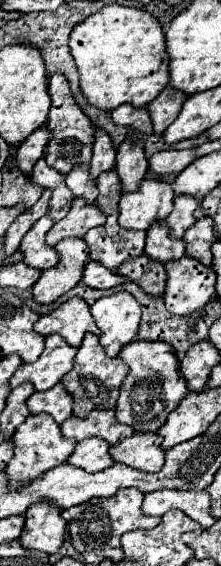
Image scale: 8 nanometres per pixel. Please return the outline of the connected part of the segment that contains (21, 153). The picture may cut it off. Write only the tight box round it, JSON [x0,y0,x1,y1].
[16,125,48,175]

